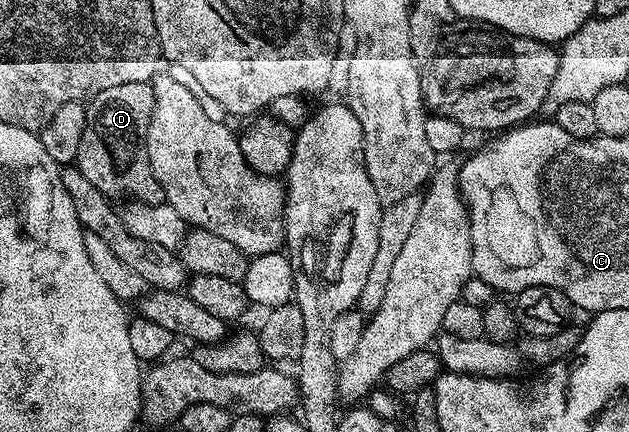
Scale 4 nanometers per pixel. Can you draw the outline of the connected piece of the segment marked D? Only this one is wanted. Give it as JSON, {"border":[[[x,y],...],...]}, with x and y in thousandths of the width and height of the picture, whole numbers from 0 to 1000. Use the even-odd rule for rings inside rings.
{"border":[[[238,192],[189,194],[189,204],[170,204],[170,213],[157,213],[138,236],[138,296],[132,296],[132,326],[126,331],[126,361],[121,384],[129,391],[132,407],[157,435],[169,458],[188,463],[200,449],[200,461],[213,468],[231,468],[237,477],[254,477],[262,468],[262,447],[240,398],[240,380],[231,340],[234,296],[240,287],[240,269],[246,250],[246,222]]]}

